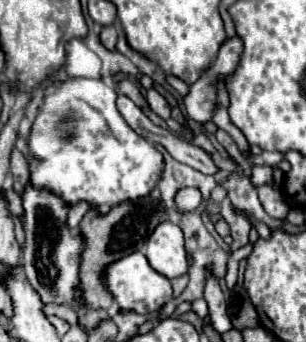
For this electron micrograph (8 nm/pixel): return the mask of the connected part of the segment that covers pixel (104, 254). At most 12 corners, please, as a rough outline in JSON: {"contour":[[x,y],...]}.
{"contour":[[160,197],[90,209],[80,221],[84,305],[114,303],[106,265],[144,249],[166,219]]}

